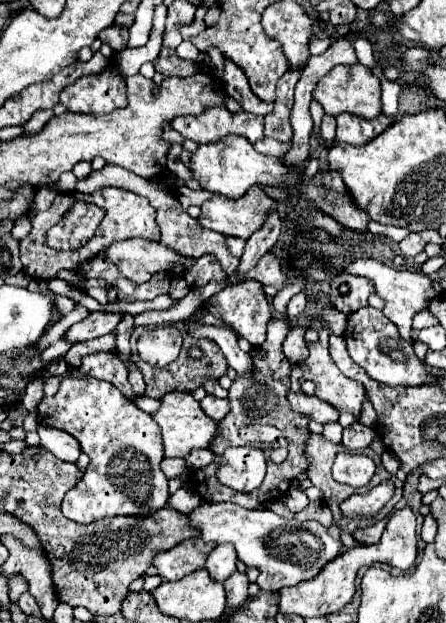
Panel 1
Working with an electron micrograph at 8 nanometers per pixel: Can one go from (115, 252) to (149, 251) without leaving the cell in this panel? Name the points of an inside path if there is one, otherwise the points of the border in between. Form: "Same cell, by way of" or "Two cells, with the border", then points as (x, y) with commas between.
Same cell, by way of (135, 253)

